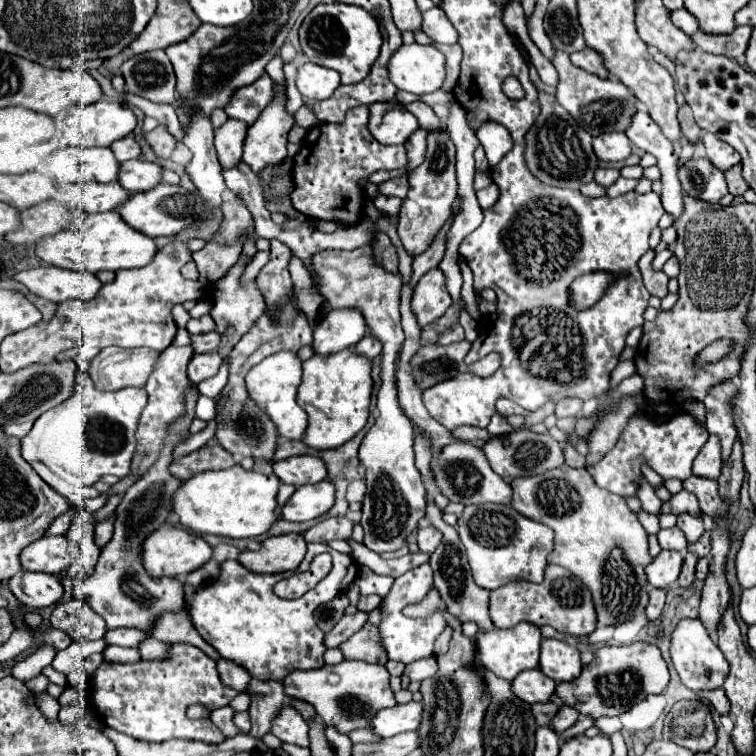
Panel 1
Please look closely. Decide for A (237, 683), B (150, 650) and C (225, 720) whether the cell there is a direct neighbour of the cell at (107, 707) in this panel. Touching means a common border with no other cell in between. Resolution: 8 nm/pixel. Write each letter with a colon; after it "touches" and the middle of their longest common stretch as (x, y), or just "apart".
A: touches (223, 683)
B: touches (157, 659)
C: touches (217, 727)

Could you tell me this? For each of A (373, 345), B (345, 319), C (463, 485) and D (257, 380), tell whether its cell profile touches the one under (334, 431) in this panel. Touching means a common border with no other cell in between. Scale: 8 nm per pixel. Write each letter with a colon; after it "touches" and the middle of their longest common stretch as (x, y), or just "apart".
A: touches (361, 354)
B: touches (334, 352)
C: apart
D: touches (297, 400)

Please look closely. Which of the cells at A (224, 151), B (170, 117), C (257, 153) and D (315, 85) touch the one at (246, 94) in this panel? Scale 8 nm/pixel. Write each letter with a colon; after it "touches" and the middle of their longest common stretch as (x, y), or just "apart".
A: touches (239, 119)
B: apart
C: touches (264, 107)
D: apart

